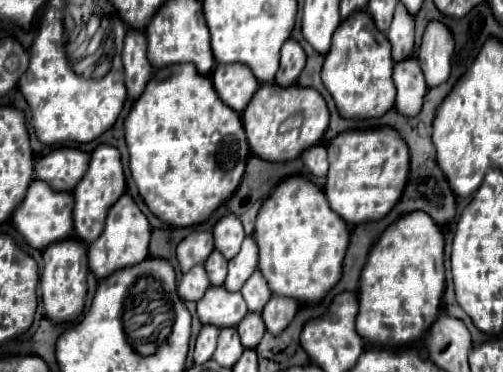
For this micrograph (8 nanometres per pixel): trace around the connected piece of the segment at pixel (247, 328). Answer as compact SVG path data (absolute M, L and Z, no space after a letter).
M247 313L247 317L237 325L237 331L241 337L241 345L245 349L255 349L259 345L259 339L263 337L263 331L267 329L259 313Z

